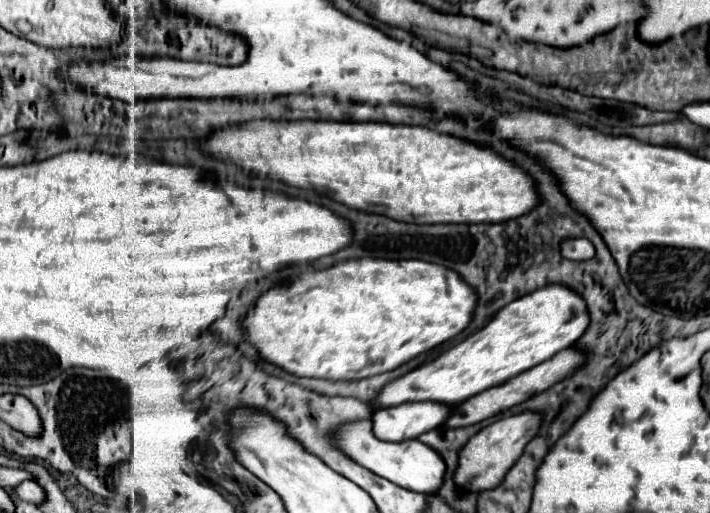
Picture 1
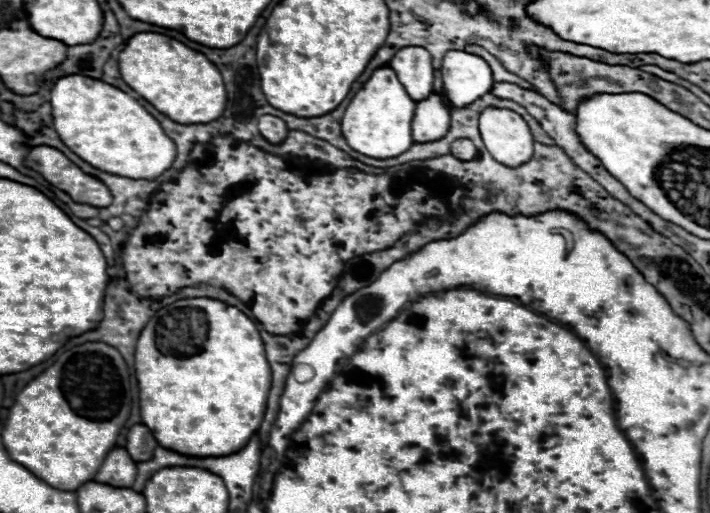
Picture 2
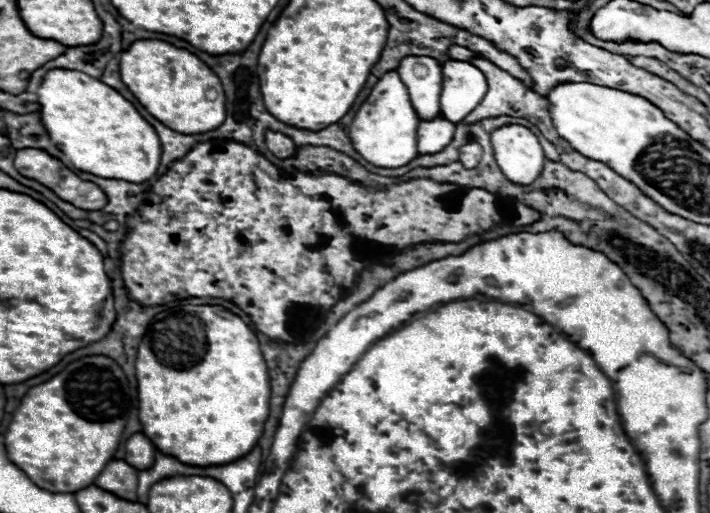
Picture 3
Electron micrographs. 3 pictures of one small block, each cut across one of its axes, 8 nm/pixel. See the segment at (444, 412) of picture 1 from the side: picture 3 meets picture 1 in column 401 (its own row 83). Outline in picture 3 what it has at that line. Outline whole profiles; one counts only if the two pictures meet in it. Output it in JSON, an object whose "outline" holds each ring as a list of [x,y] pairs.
{"outline":[[[408,56],[396,70],[408,86],[418,118],[430,120],[440,116],[440,90],[442,90],[442,64],[432,58]]]}

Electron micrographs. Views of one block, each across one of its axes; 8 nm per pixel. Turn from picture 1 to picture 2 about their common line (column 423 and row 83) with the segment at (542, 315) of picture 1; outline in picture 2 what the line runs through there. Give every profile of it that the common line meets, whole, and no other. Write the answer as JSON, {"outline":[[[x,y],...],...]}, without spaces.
{"outline":[[[390,66],[378,68],[370,76],[370,80],[356,92],[356,96],[352,98],[352,102],[344,112],[342,118],[344,138],[352,150],[370,158],[384,160],[400,156],[414,144],[410,132],[414,112],[416,112],[416,102],[408,96],[394,70]]]}

